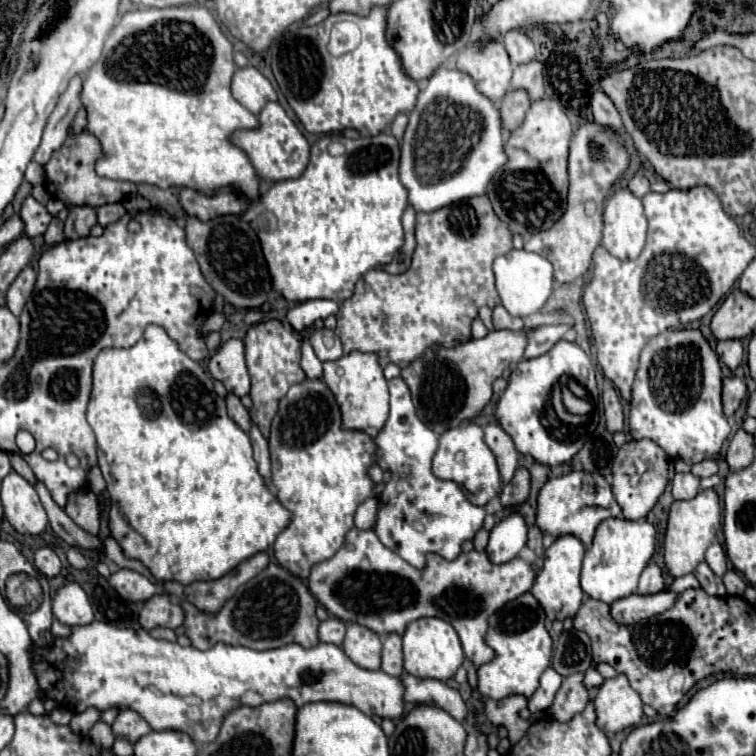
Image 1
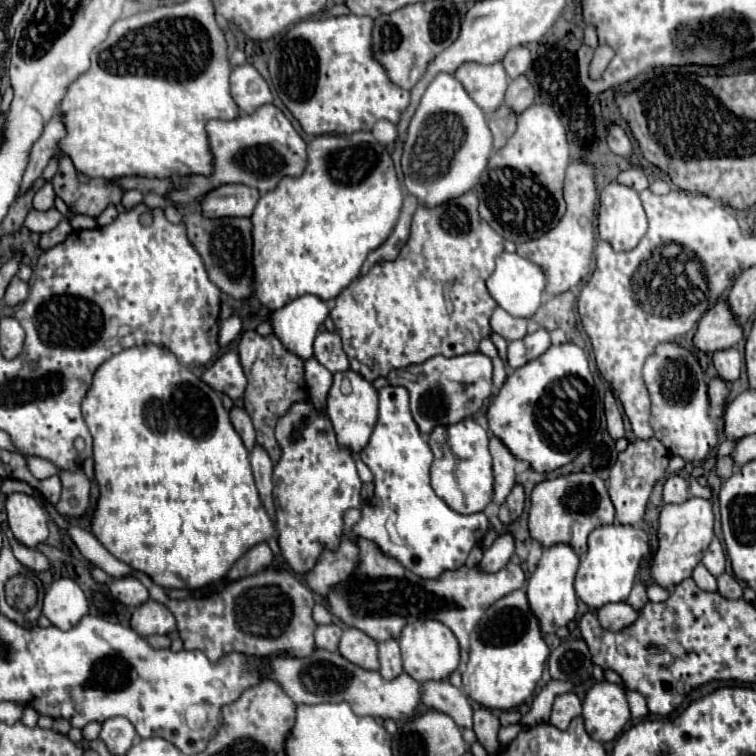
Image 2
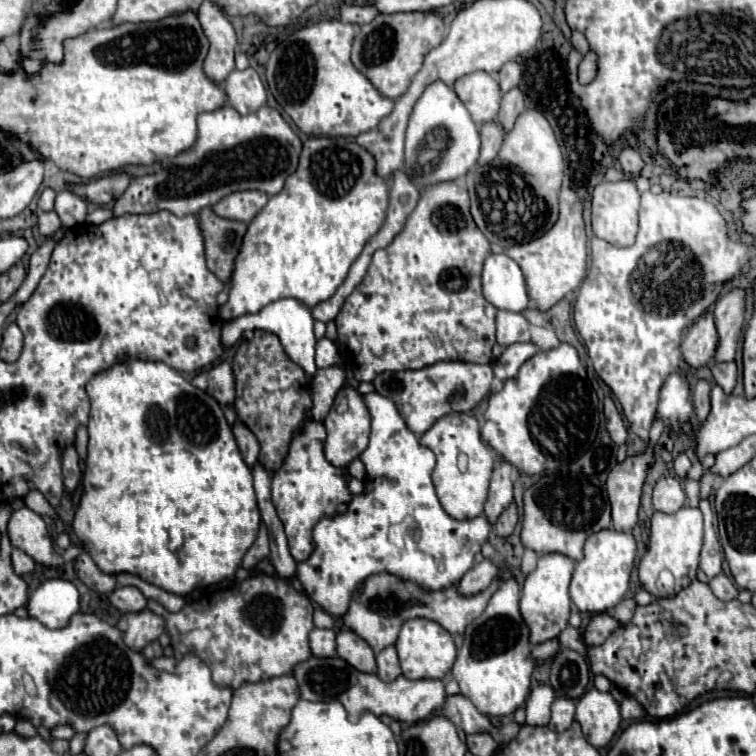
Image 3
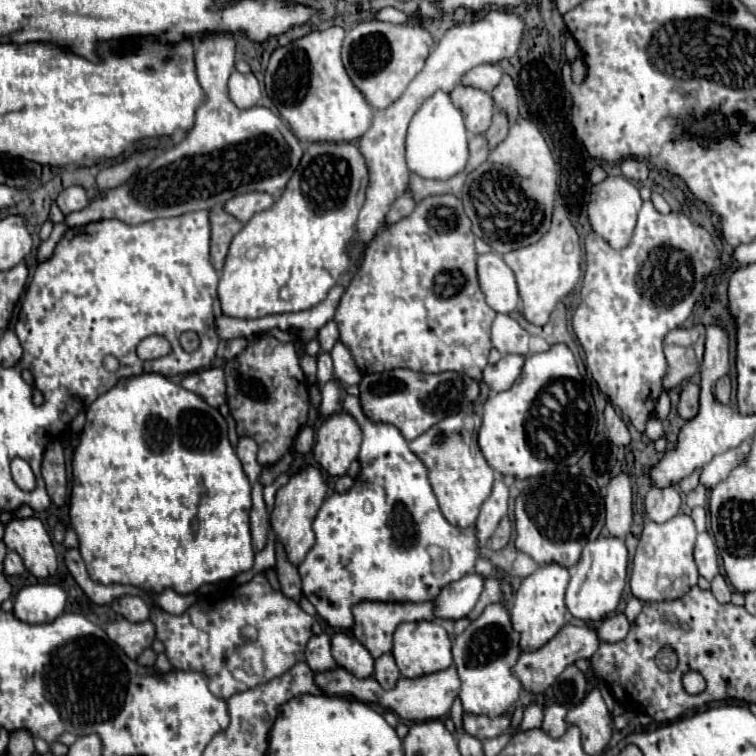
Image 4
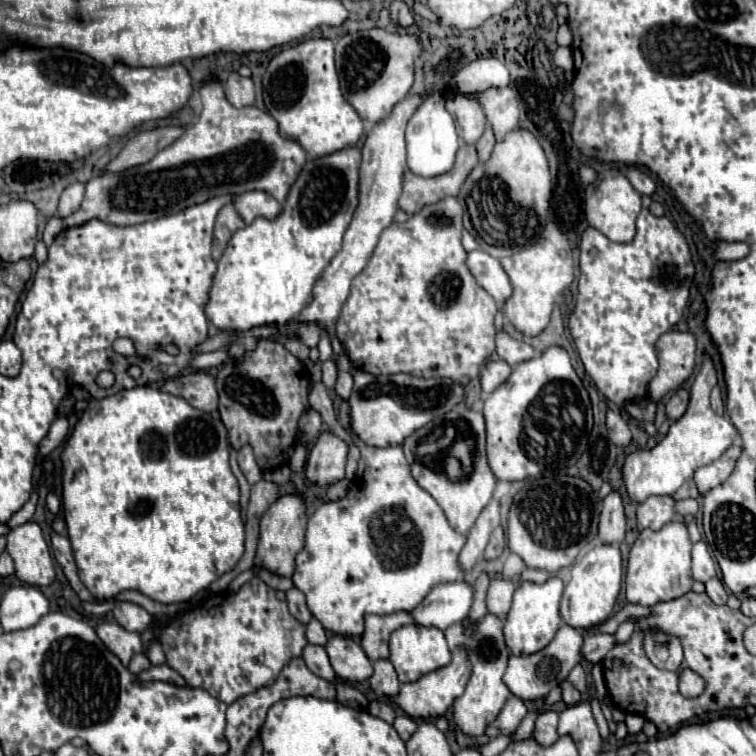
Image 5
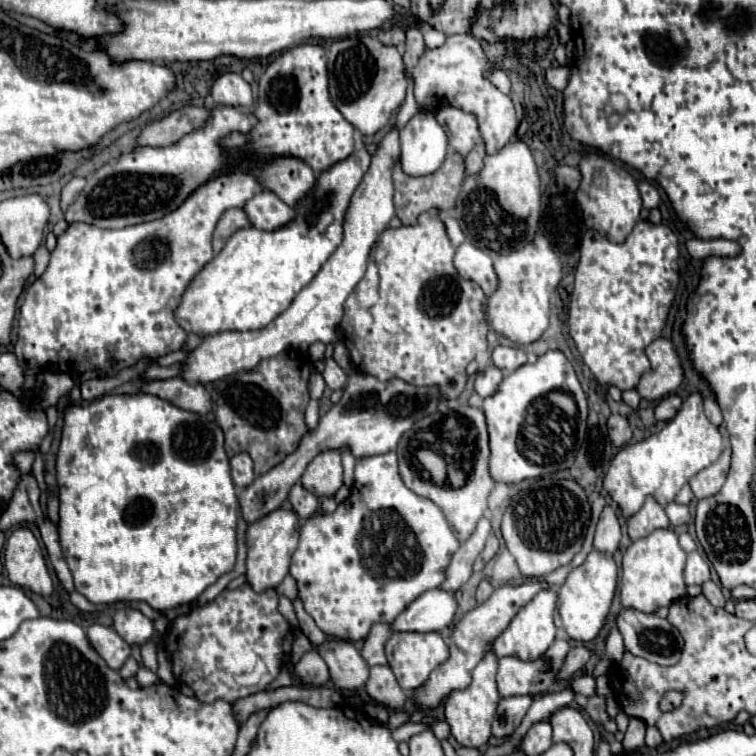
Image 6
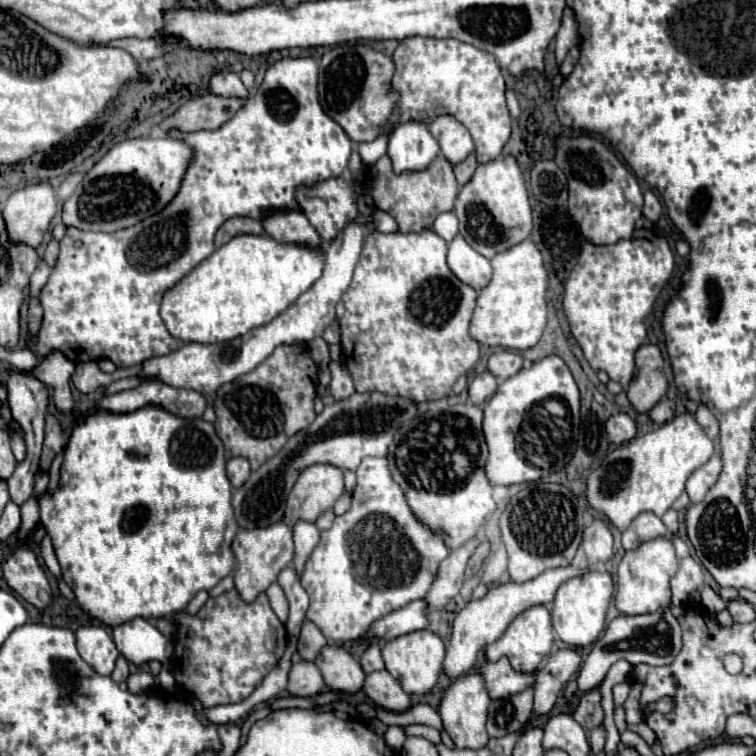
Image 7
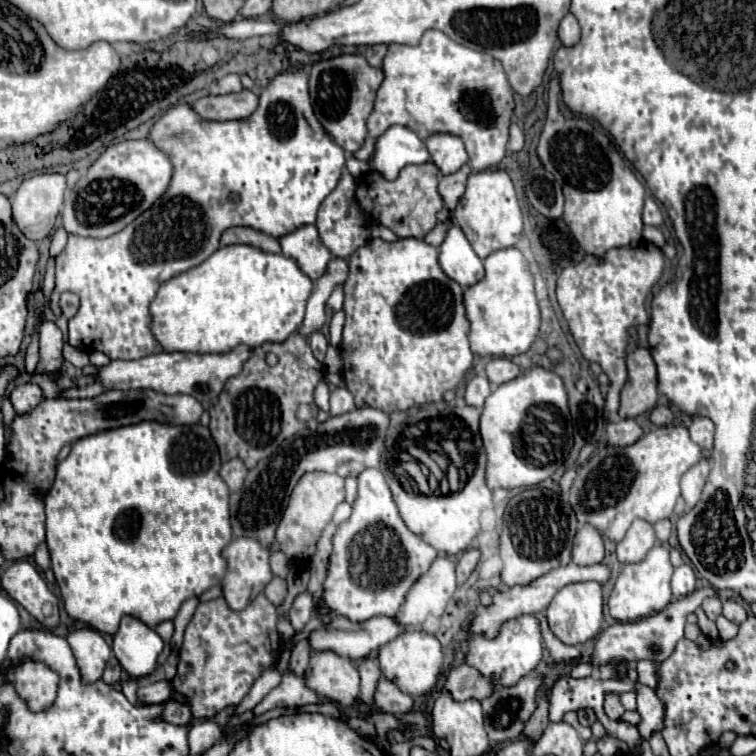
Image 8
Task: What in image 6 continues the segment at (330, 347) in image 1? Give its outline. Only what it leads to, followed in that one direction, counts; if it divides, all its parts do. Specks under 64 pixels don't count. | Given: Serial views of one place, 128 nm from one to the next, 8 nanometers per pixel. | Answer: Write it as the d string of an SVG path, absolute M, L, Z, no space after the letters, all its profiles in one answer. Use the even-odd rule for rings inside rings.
M328 358L328 360L326 360L326 368L324 368L322 376L324 376L324 380L326 380L326 384L328 384L330 390L340 390L340 388L344 388L344 386L348 384L348 372L342 370L342 368L334 362L334 358Z

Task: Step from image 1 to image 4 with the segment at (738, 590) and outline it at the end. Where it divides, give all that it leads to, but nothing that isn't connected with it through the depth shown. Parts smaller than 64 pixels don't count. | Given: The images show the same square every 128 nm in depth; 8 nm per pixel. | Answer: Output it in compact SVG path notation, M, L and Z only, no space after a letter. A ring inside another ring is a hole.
M720 574L712 580L712 588L710 588L710 590L712 590L712 594L714 594L714 598L716 598L718 602L722 602L722 604L724 604L724 602L730 602L730 594L732 594L732 592L730 592L726 580L724 580Z

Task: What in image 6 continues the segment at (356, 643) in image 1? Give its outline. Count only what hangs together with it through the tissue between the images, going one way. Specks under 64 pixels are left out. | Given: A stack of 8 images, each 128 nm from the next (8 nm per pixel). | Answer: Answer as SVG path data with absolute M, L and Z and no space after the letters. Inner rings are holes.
M330 638L316 650L328 664L330 680L338 690L358 690L366 684L368 664L350 642Z

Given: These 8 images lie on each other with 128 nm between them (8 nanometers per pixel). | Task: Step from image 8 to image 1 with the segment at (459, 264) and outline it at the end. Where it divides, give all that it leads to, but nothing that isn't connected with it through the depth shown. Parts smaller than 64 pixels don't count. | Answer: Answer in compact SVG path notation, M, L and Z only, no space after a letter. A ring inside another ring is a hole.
M510 250L508 254L498 256L492 268L496 276L496 290L500 294L502 306L508 310L510 316L526 318L534 312L540 312L548 296L552 294L552 286L554 286L552 264L540 254L532 254L526 250Z

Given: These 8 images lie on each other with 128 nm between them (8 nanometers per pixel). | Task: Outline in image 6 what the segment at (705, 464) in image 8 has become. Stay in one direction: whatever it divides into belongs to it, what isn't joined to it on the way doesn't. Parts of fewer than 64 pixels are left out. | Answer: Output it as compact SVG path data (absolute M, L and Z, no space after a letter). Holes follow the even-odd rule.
M726 446L726 448L722 450L720 458L718 458L714 464L710 464L708 468L704 468L702 472L698 472L698 474L690 480L690 488L692 488L694 496L696 496L698 500L702 500L702 498L708 498L708 496L716 494L716 492L722 488L724 480L726 480L728 466L730 466L730 448Z

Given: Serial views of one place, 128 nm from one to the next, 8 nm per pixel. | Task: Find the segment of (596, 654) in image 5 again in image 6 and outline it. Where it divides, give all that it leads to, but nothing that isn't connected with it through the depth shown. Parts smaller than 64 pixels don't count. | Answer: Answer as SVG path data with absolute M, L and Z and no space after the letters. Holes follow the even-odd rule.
M572 646L564 664L562 664L562 668L560 668L560 672L558 672L558 678L570 680L586 664L588 658L590 658L590 652L584 646Z

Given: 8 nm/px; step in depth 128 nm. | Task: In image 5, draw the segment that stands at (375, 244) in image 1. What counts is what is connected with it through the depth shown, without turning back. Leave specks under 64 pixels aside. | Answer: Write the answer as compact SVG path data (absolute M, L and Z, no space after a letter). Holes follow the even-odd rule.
M356 146L344 148L322 158L308 158L298 180L290 188L290 194L284 202L284 210L280 216L274 220L256 218L246 228L234 232L222 258L218 260L218 270L210 288L210 300L204 308L206 318L218 330L240 332L262 324L286 324L310 302L312 286L322 274L322 270L328 266L332 256L340 250L344 226L348 228L352 212L358 204L360 160L362 152Z

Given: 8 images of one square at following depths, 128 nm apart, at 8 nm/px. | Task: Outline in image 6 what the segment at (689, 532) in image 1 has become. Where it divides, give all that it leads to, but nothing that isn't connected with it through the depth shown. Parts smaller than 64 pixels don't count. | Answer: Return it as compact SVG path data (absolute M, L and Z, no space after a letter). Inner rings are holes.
M666 528L656 530L650 536L634 540L622 556L622 580L620 580L620 602L624 608L634 608L640 612L656 612L660 606L670 606L672 602L686 596L684 584L684 562L686 554L678 544L678 536Z

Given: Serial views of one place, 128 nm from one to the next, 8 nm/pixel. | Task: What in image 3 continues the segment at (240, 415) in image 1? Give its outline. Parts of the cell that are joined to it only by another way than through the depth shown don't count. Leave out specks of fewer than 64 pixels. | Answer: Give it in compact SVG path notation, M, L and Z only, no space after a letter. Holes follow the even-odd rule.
M236 422L234 424L234 438L238 442L238 448L240 448L240 454L244 458L244 462L248 464L248 468L252 470L256 460L258 460L258 452L260 452L260 444L256 440L256 436L252 436L252 432L242 424L242 422Z

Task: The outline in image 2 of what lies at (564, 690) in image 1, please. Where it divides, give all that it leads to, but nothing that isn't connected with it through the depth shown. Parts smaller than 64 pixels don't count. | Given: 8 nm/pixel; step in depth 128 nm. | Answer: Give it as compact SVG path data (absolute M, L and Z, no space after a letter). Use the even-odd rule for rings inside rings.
M560 694L556 696L554 700L554 706L552 706L552 716L550 716L550 724L556 726L558 730L566 730L570 720L580 716L582 712L582 702L576 694Z

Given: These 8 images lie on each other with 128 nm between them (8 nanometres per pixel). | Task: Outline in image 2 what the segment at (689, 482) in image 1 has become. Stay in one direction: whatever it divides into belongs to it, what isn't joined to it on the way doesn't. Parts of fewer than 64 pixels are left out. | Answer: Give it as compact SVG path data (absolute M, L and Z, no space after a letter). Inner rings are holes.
M670 474L664 482L664 504L682 504L688 500L688 480L678 474Z

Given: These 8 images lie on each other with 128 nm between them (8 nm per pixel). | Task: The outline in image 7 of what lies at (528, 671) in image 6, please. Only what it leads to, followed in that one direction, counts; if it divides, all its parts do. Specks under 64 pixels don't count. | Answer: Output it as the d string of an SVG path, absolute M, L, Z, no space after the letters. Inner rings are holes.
M500 658L498 662L492 662L492 664L490 662L482 664L478 668L478 674L484 676L486 690L492 700L522 692L526 686L534 686L534 674L514 672L506 658Z

